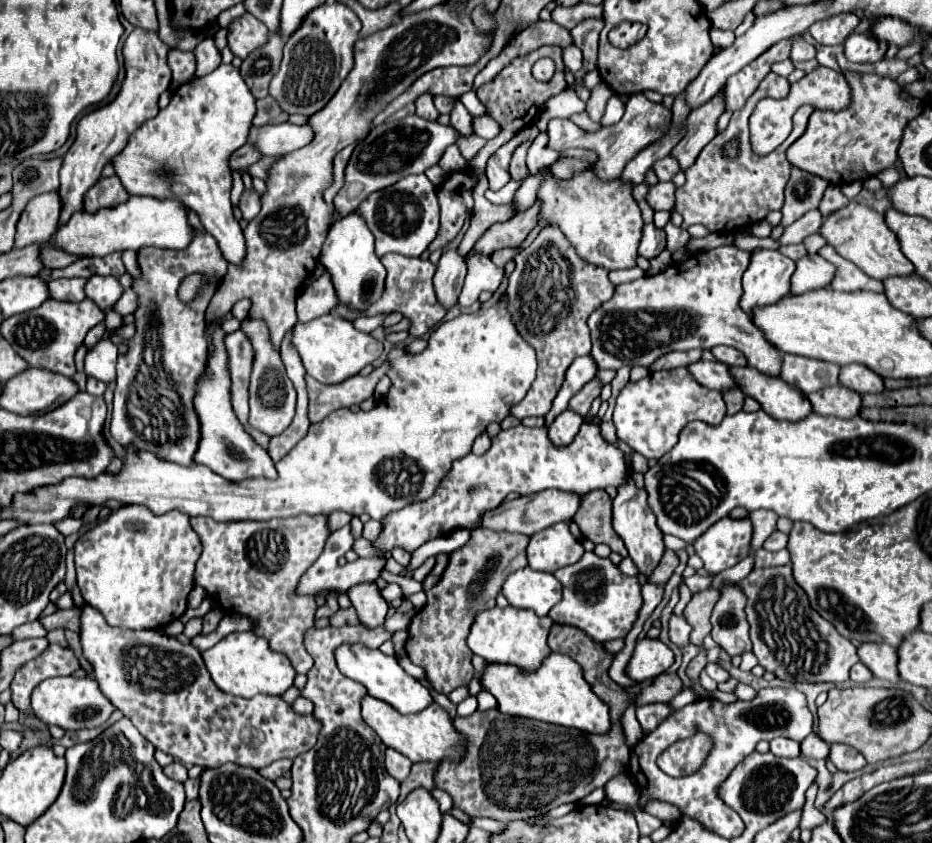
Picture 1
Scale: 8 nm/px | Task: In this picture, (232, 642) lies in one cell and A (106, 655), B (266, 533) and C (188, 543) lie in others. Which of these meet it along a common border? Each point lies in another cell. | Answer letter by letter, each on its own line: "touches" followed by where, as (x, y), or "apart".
A: touches (227, 692)
B: touches (277, 651)
C: apart

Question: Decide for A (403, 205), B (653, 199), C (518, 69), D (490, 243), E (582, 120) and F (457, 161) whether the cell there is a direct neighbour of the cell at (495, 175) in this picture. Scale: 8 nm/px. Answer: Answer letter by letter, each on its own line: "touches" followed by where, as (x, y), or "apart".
A: apart
B: apart
C: touches (497, 149)
D: apart
E: apart
F: apart

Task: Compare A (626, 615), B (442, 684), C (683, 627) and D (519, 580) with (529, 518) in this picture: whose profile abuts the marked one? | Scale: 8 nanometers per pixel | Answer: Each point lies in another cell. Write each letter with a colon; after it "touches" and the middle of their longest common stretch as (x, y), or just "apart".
A: apart
B: touches (505, 531)
C: apart
D: apart

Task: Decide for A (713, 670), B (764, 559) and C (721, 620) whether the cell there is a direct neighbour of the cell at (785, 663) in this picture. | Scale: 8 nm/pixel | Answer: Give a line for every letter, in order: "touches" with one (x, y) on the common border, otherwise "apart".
A: apart
B: touches (771, 566)
C: touches (744, 614)

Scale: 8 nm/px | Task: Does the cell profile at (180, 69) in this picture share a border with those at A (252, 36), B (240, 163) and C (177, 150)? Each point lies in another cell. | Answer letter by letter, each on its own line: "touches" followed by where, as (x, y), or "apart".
A: apart
B: apart
C: touches (186, 81)

